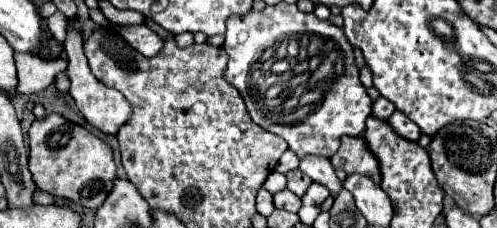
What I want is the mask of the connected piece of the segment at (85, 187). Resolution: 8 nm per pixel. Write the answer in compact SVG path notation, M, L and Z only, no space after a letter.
M57 113L37 119L29 129L29 171L41 191L87 209L101 207L117 177L111 147L85 127L73 125Z

